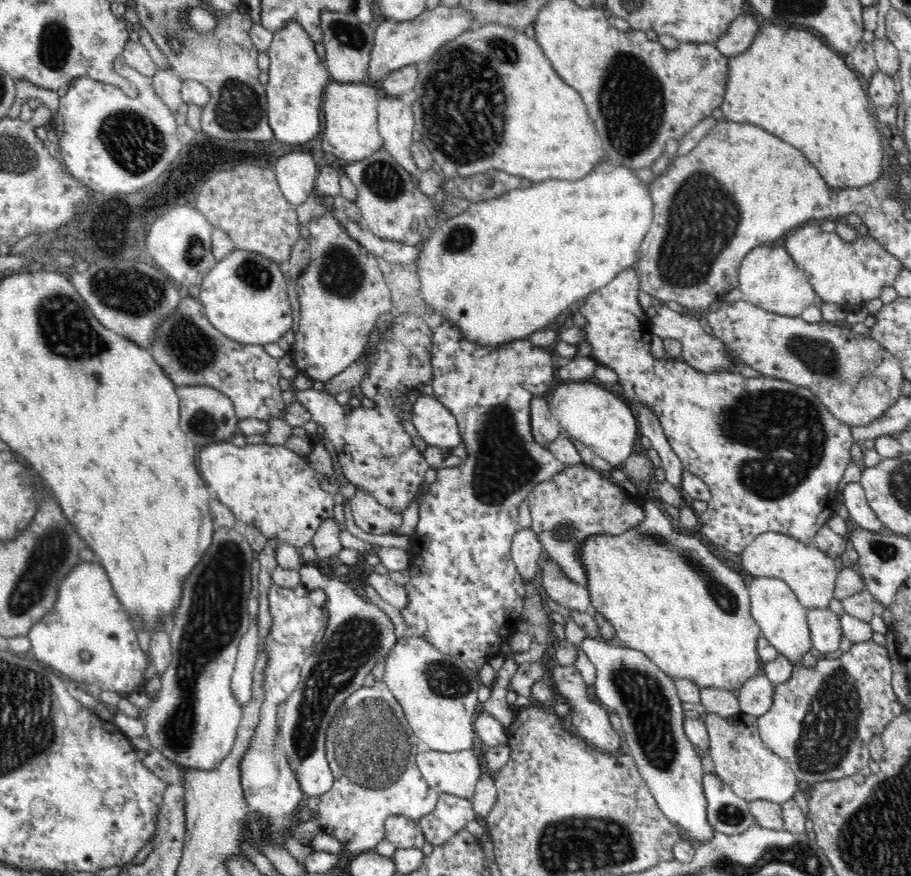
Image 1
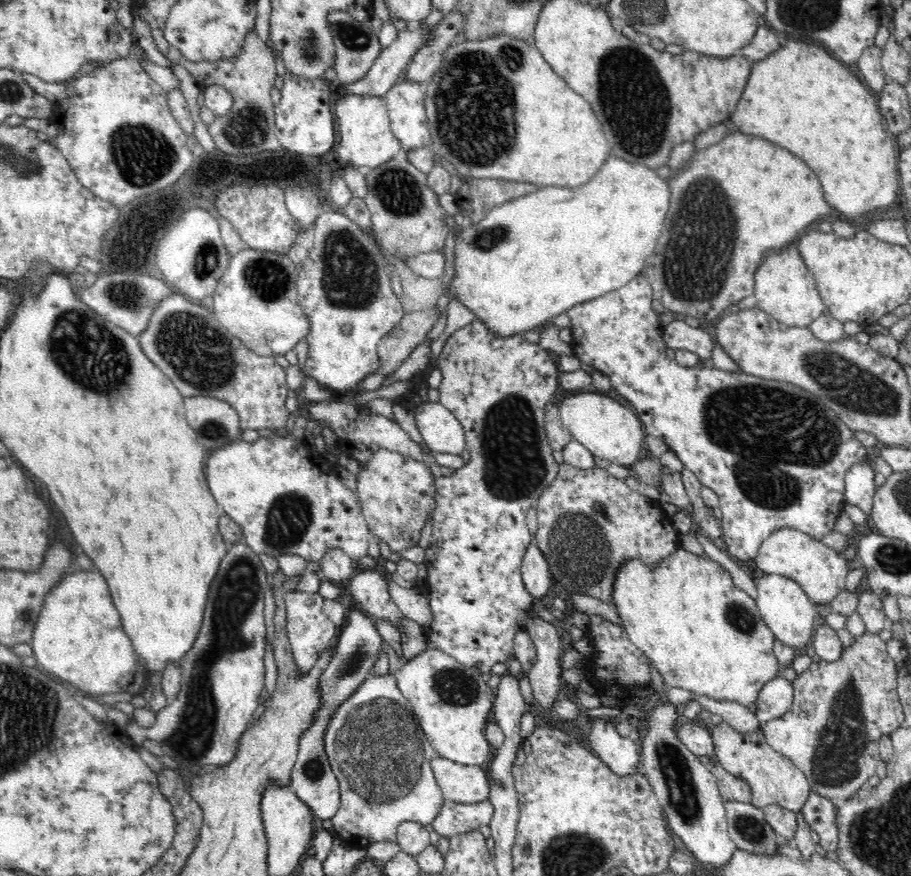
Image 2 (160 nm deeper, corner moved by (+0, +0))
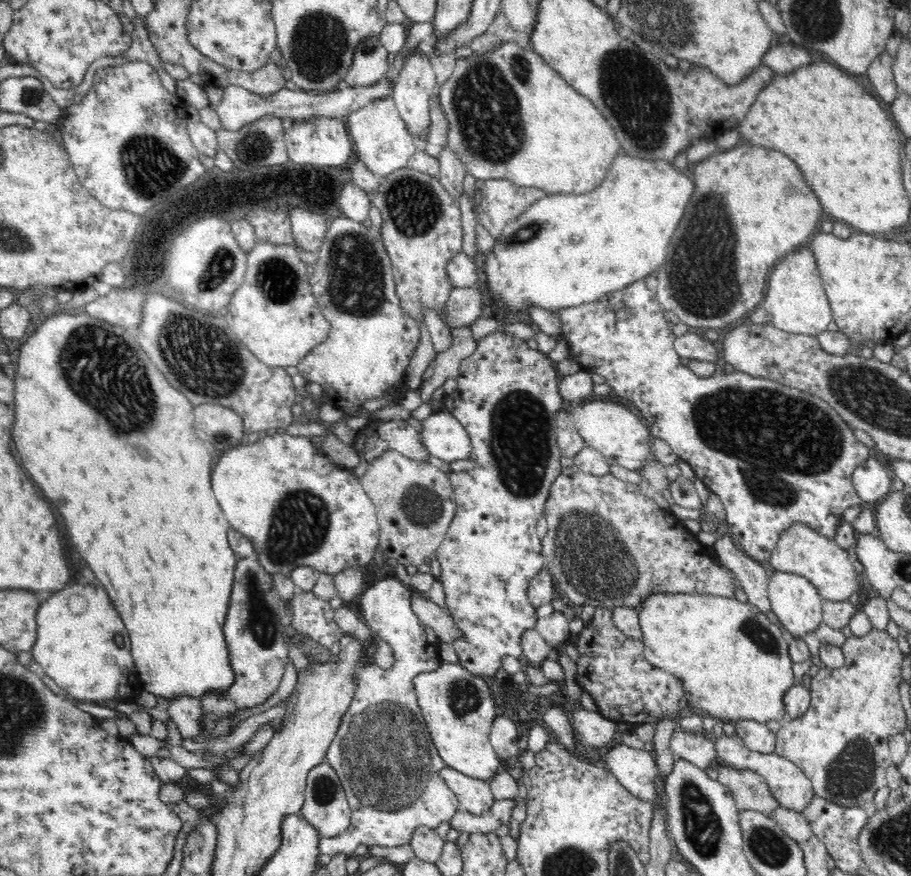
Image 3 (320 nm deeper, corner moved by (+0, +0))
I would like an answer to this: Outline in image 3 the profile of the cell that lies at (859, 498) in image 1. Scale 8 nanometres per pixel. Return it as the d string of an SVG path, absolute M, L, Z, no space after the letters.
M869 457L852 472L852 485L864 503L877 503L890 494L890 472L884 464Z

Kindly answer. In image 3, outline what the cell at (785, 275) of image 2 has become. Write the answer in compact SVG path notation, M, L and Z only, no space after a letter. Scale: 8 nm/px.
M802 246L778 260L767 280L767 292L760 306L766 311L768 322L786 333L817 338L822 332L828 331L828 325L833 321L832 309L812 249Z

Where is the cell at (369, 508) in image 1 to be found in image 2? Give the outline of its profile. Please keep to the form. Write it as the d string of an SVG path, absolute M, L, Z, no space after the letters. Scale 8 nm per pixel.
M379 448L362 465L356 476L356 494L362 505L362 515L368 522L373 537L384 541L391 552L402 552L406 548L418 546L421 528L426 516L431 516L436 508L436 485L430 467L392 449Z

